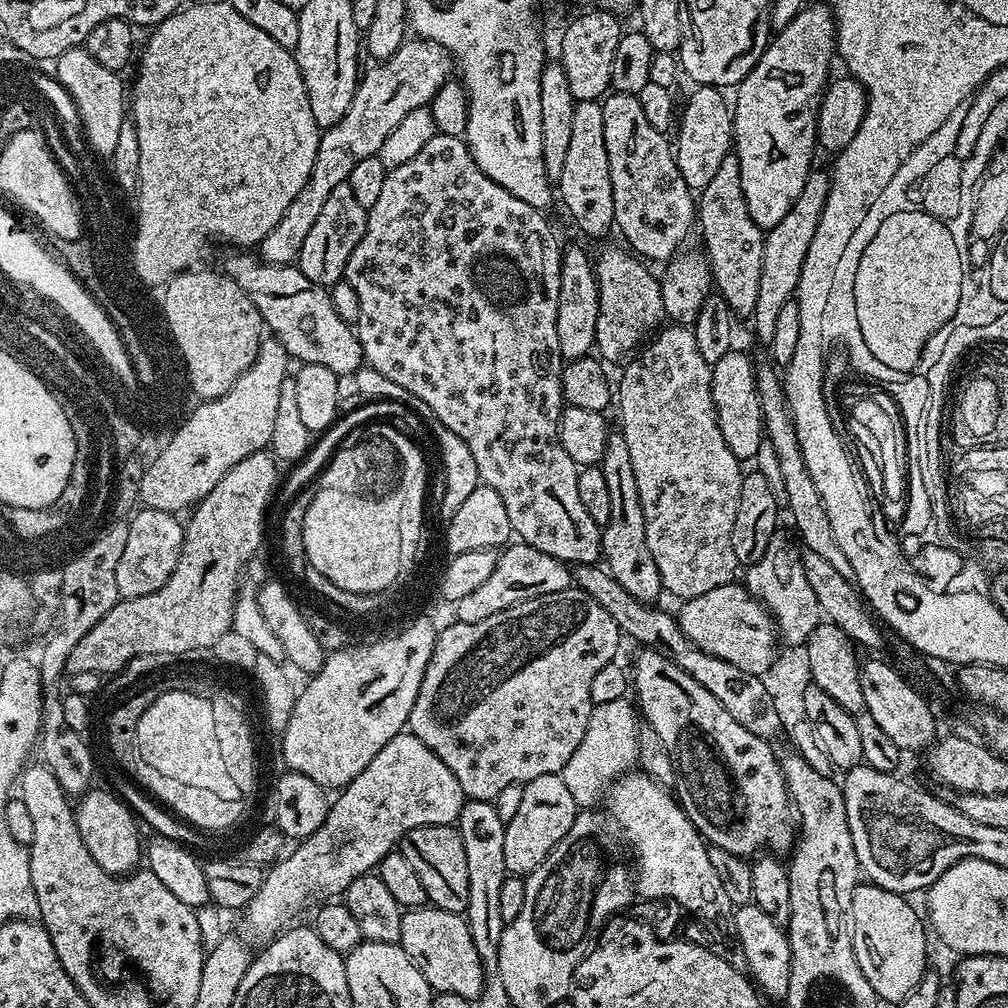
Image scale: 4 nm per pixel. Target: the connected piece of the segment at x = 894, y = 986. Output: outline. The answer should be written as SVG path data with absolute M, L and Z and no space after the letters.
M871 882L857 883L852 895L850 919L852 921L854 954L858 958L858 966L866 978L866 982L870 982L870 986L876 991L876 995L881 1001L899 1002L906 999L930 968L930 964L928 964L929 933L926 931L925 921L922 919L921 913L919 916L904 900L907 899L901 893L879 888L877 884Z

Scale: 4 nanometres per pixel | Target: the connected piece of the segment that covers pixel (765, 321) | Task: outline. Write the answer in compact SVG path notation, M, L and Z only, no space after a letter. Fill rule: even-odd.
M820 166L813 167L806 178L806 186L802 186L802 194L794 198L794 206L786 210L778 226L769 228L764 233L762 278L758 281L758 302L750 317L750 323L756 327L756 336L761 345L768 345L770 338L774 338L775 319L778 318L779 311L788 300L795 297L802 274L802 262L806 262L806 250L810 250L814 230L818 230L818 218L822 218L822 210L826 206L831 185L831 175L825 169L823 172Z

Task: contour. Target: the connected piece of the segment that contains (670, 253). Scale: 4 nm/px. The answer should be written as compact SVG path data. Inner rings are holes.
M625 92L605 95L602 100L602 123L606 129L606 158L610 162L610 182L614 190L615 227L618 232L620 228L624 235L623 243L637 257L648 262L667 262L685 247L684 239L698 220L698 204L693 189L686 186L678 170L673 145L665 133L650 126L642 110L642 102L638 102L636 95L631 96Z

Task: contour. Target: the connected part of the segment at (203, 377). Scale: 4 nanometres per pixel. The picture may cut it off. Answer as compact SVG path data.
M189 270L180 272L168 281L168 318L175 328L176 338L179 340L179 349L183 367L186 369L186 380L191 391L200 395L201 401L213 400L226 394L238 382L238 378L256 361L260 353L260 341L265 335L264 319L258 314L254 302L244 290L234 282L231 276L220 272L200 272Z

